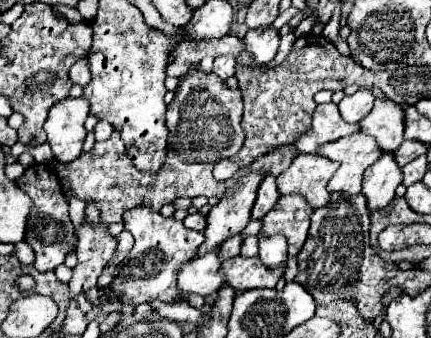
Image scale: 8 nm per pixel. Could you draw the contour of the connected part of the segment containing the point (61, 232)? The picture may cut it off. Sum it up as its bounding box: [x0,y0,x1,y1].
[17,165,75,273]

